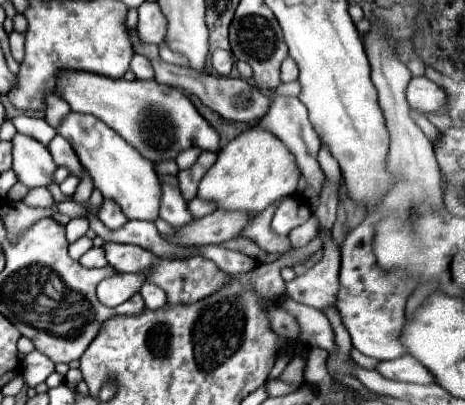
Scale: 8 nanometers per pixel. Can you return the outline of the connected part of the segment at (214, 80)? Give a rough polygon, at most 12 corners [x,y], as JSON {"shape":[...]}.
{"shape":[[127,29],[155,81],[181,87],[229,121],[261,119],[269,99],[243,79],[163,63]]}

